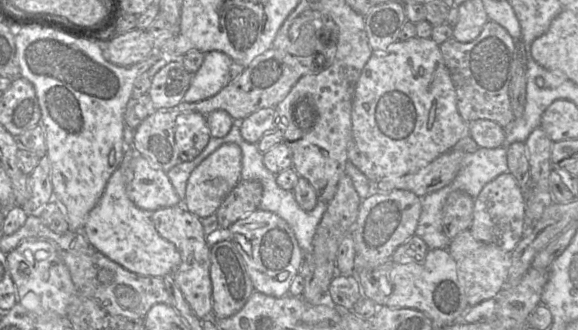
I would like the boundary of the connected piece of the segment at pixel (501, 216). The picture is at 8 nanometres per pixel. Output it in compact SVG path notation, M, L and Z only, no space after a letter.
M509 172L502 173L487 183L475 198L469 230L476 239L511 252L525 234L525 206L526 196L514 176Z

